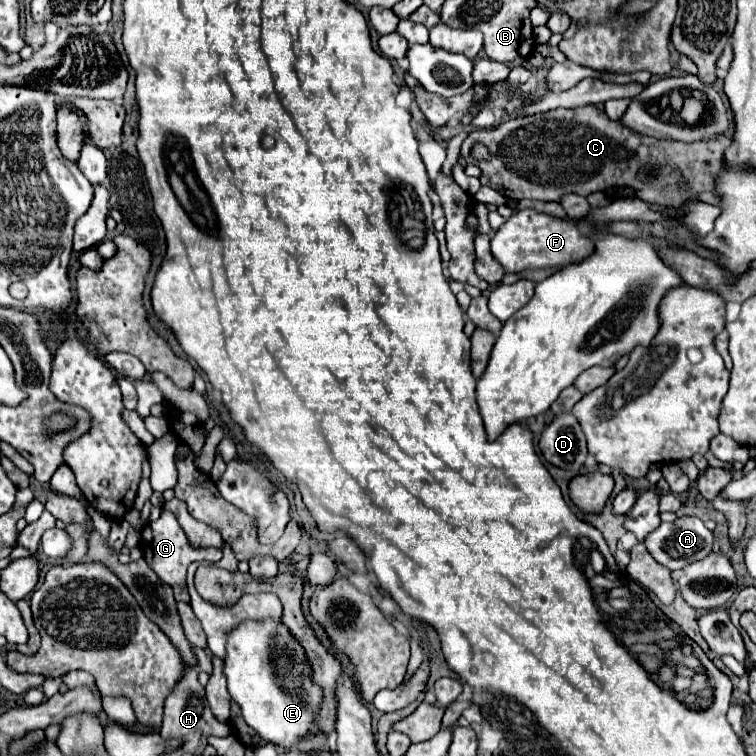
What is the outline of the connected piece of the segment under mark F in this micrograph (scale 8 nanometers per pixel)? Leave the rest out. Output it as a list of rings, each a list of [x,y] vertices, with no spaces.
[[[535,210],[515,212],[491,238],[491,254],[505,268],[505,272],[521,274],[525,270],[537,268],[563,268],[569,264],[583,262],[593,254],[593,244],[587,240],[573,224],[551,218],[547,214],[537,214]]]

